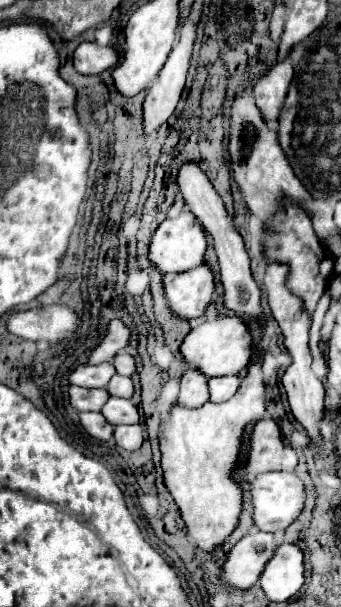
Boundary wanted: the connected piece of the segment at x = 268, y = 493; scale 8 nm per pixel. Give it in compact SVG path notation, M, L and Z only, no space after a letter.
M266 472L250 482L252 506L254 506L254 528L264 532L284 532L302 512L306 502L306 488L302 480L292 472Z

